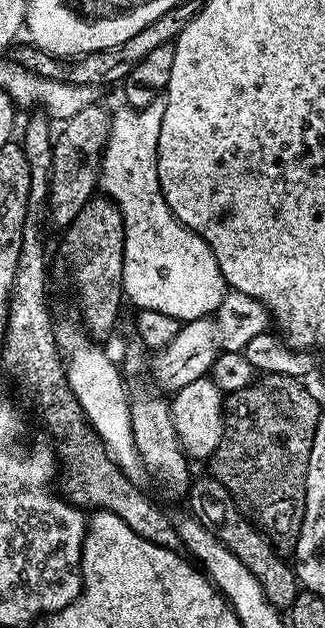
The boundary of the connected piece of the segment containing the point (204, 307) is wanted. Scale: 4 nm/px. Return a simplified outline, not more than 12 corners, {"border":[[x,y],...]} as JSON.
{"border":[[163,96],[121,107],[99,188],[122,211],[124,295],[187,323],[226,292],[158,183]]}

